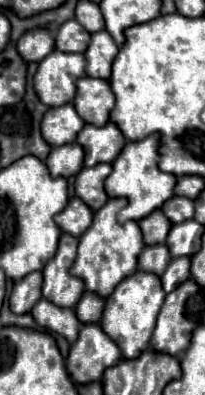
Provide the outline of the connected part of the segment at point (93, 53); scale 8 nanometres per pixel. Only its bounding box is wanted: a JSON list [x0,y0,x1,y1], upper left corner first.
[84,31,118,79]

